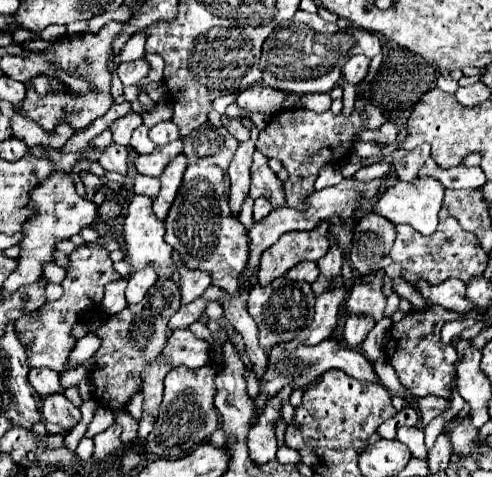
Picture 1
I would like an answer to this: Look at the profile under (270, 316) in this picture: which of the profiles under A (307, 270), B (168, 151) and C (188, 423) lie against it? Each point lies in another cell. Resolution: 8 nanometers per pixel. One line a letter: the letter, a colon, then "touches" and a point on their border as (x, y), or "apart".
A: touches (296, 281)
B: apart
C: apart

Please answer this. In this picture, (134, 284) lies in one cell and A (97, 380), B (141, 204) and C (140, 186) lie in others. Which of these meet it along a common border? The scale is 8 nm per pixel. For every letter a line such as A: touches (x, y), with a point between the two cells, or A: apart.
A: touches (144, 295)
B: touches (148, 265)
C: apart

